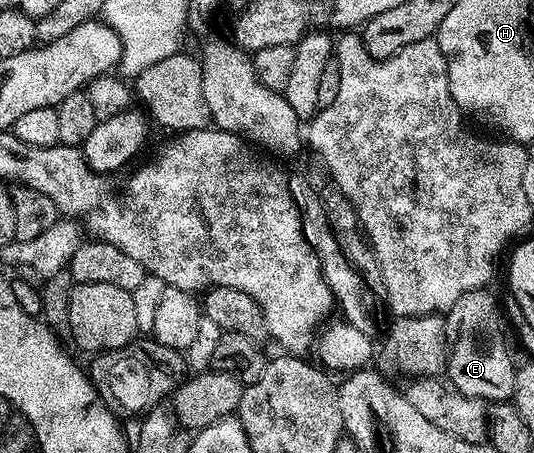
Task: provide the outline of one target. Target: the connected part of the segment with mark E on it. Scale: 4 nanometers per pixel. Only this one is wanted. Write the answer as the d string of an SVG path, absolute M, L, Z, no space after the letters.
M489 289L464 292L460 300L445 315L448 346L448 382L451 387L464 392L469 398L480 398L487 403L513 399L516 362L510 359L506 347L504 314Z

